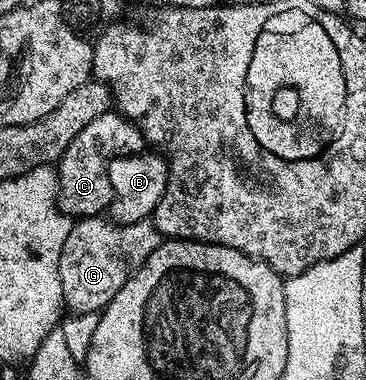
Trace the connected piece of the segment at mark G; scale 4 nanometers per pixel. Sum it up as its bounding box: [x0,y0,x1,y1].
[59,215,161,314]

